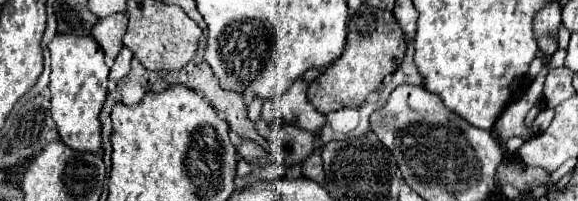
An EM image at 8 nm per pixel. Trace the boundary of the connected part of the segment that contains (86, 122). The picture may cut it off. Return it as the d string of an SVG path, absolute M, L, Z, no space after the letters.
M56 35L48 45L52 55L52 119L58 127L60 141L70 149L96 153L102 147L98 113L108 95L108 65L104 63L102 49L92 37Z

